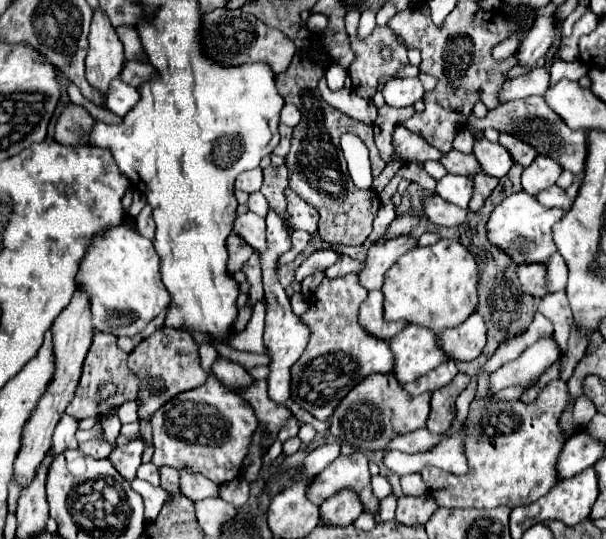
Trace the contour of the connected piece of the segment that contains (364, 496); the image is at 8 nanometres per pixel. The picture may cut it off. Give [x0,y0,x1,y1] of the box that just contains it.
[308,451,380,513]

